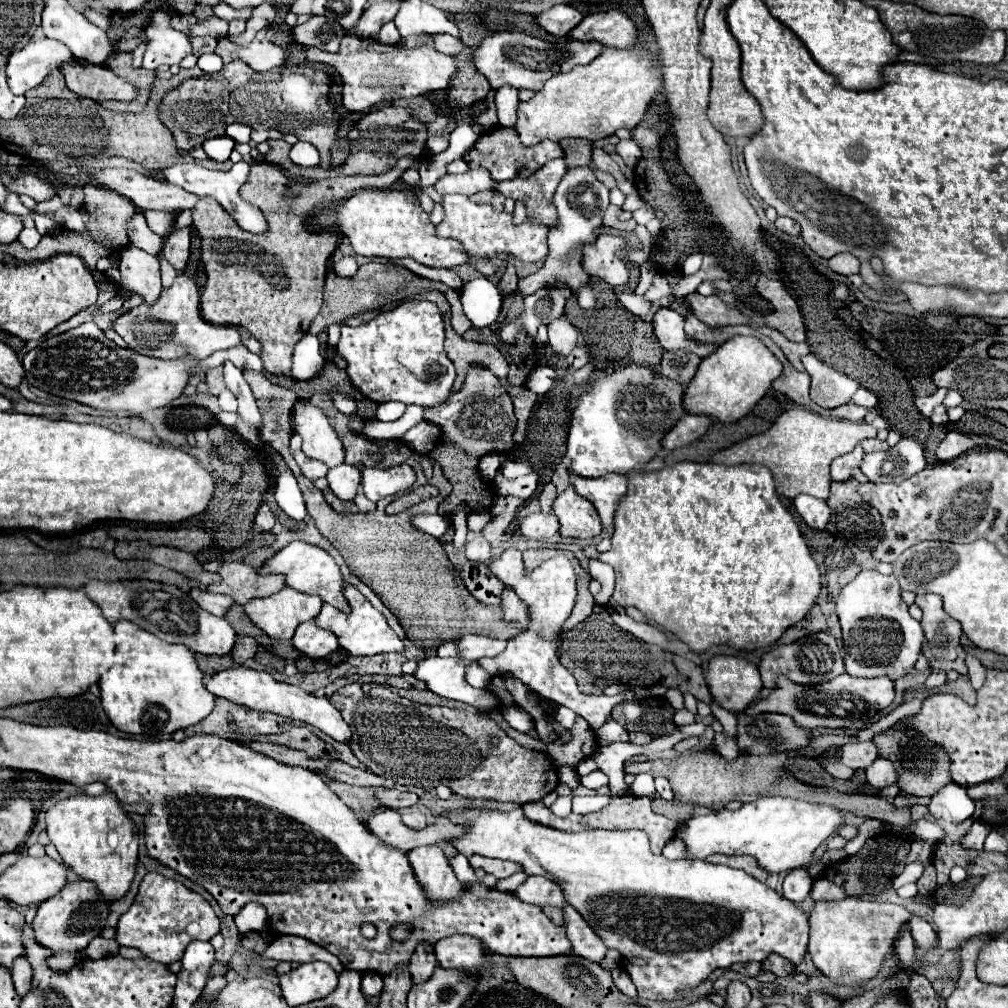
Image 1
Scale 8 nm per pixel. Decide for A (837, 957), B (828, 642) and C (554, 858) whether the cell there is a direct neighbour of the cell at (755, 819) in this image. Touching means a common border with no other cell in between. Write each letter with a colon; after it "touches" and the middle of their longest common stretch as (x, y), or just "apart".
A: apart
B: apart
C: touches (696, 858)

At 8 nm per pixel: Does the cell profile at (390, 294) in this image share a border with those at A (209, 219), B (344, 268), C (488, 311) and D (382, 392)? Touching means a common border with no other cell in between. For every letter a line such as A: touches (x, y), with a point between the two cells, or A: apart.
A: touches (320, 306)
B: touches (346, 276)
C: touches (463, 311)
D: touches (409, 298)

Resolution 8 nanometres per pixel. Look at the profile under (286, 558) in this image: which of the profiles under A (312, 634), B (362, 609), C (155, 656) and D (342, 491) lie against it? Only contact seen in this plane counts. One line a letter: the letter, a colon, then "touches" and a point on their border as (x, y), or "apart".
A: apart
B: touches (345, 600)
C: apart
D: apart

